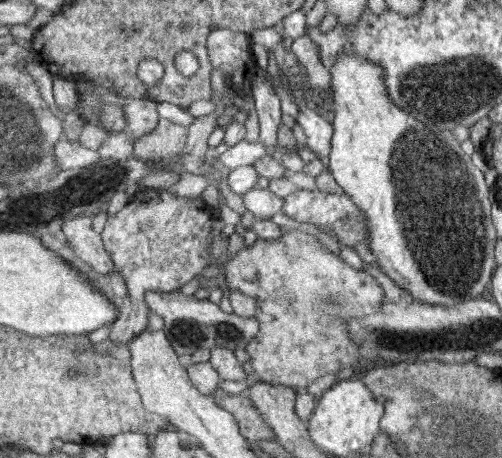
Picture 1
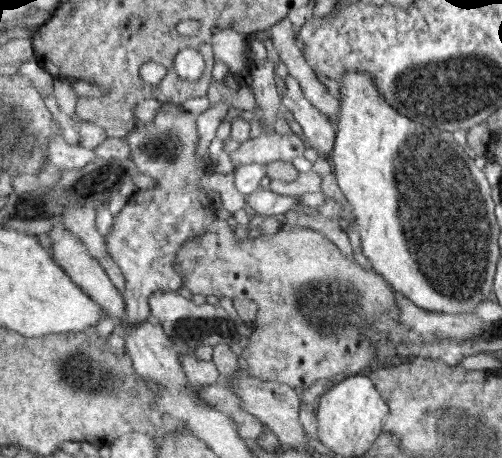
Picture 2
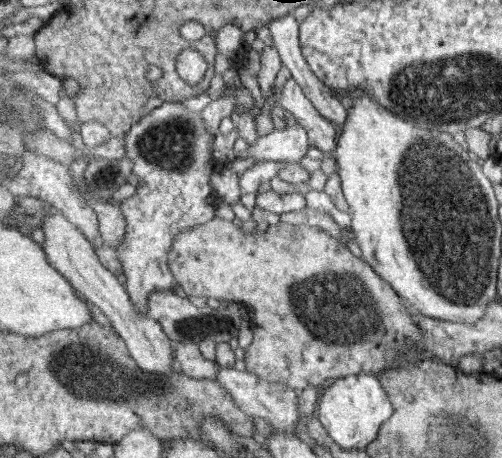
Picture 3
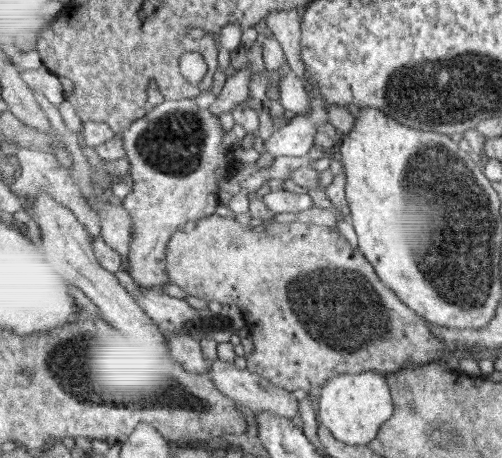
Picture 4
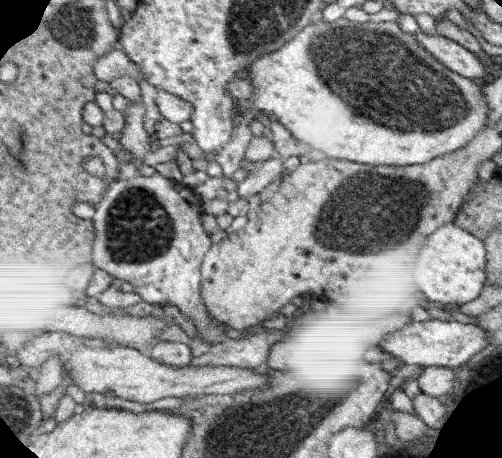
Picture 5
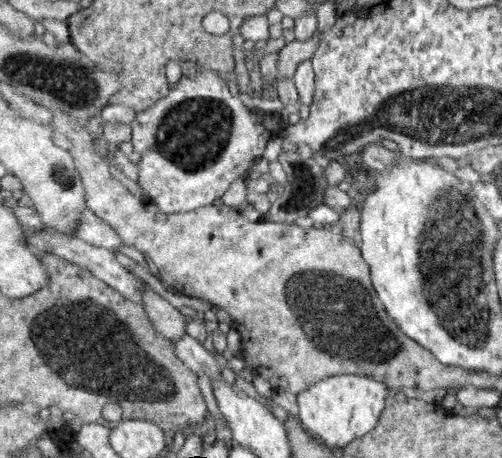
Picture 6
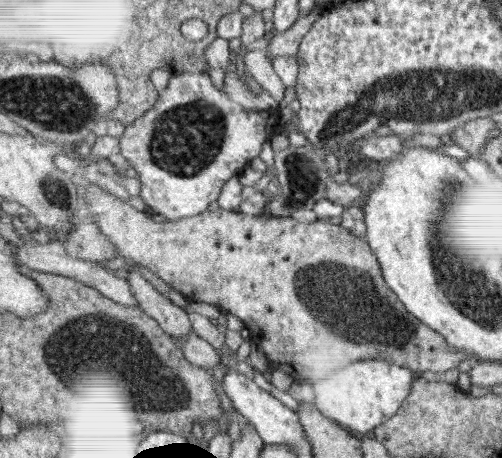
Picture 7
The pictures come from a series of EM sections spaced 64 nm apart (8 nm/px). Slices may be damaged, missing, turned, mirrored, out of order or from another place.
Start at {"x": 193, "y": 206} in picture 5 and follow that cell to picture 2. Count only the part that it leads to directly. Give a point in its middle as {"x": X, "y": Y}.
{"x": 146, "y": 236}

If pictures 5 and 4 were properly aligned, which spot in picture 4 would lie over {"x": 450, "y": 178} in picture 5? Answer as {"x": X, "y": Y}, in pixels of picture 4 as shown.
{"x": 421, "y": 344}

